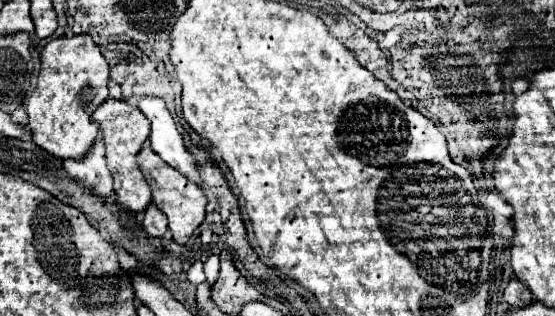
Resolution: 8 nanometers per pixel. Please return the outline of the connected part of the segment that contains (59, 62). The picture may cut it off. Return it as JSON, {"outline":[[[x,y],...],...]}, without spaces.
{"outline":[[[88,34],[50,40],[40,52],[40,62],[38,84],[28,98],[32,140],[56,158],[82,158],[100,132],[90,116],[108,98],[108,64]]]}

